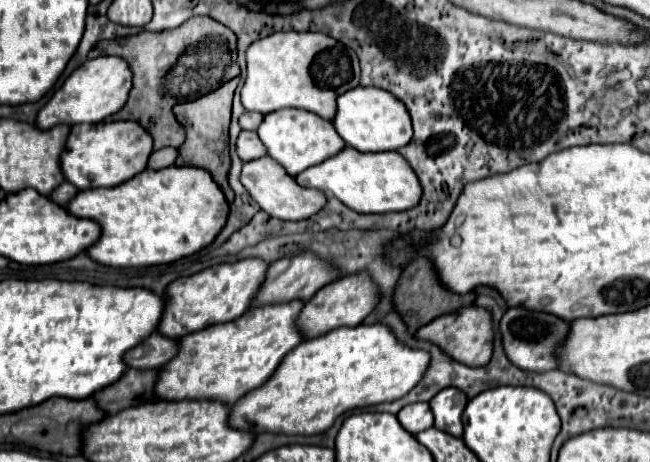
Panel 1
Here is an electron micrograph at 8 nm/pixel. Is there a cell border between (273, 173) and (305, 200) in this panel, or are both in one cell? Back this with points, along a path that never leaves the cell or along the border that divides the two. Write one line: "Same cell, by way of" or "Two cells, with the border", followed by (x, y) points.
Same cell, by way of (285, 193)

